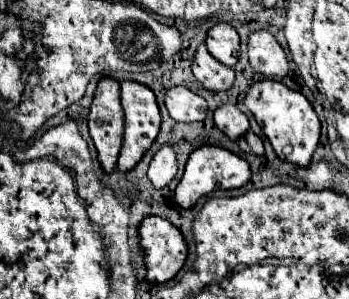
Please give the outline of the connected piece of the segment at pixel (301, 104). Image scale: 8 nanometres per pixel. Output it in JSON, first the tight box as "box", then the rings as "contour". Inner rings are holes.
{"box":[244,81,320,167],"contour":[[[258,81],[250,87],[250,91],[246,93],[244,105],[252,111],[254,119],[258,121],[258,125],[262,127],[264,135],[270,139],[276,155],[296,167],[308,167],[312,161],[312,155],[318,147],[318,139],[320,139],[320,119],[314,113],[310,101],[298,93],[288,89],[284,83],[280,81]],[[284,147],[292,147],[292,153],[284,155]]]}

